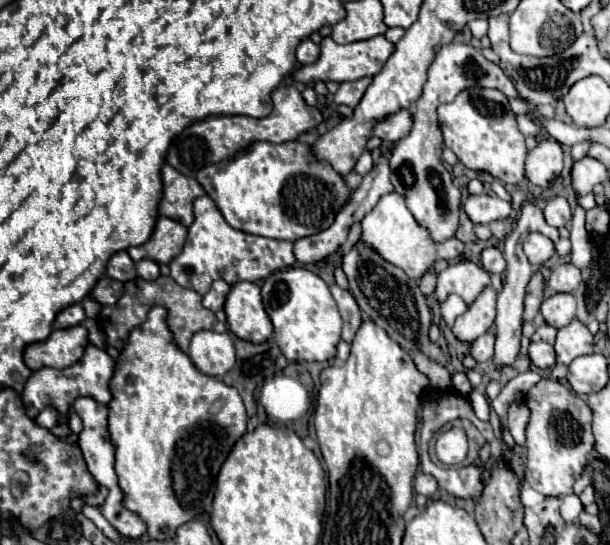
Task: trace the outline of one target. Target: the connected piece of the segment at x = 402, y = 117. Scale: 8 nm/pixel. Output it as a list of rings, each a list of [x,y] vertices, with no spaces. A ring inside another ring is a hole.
[[[401,109],[395,115],[389,115],[385,121],[377,123],[373,133],[377,137],[381,137],[385,143],[397,143],[399,139],[403,139],[413,127],[413,117],[409,109]]]

